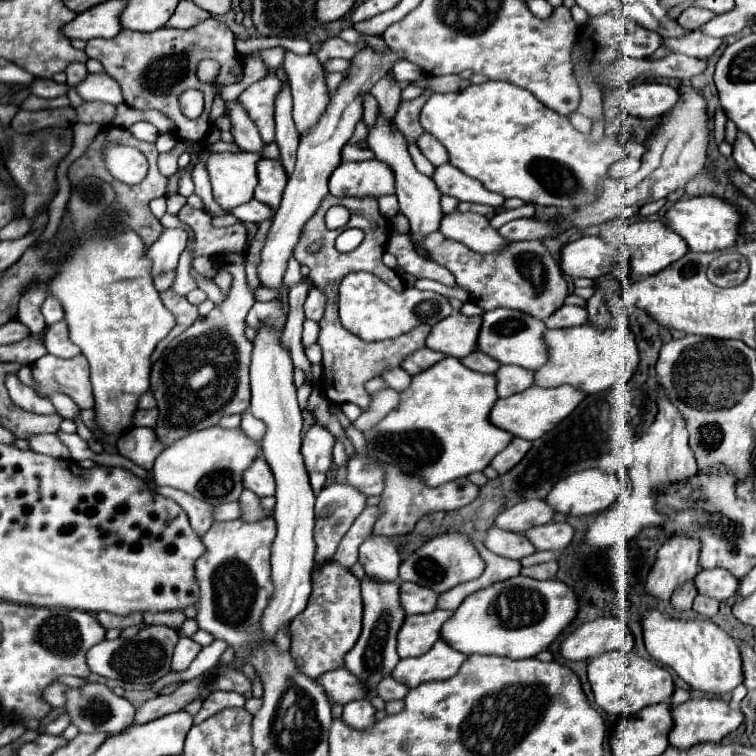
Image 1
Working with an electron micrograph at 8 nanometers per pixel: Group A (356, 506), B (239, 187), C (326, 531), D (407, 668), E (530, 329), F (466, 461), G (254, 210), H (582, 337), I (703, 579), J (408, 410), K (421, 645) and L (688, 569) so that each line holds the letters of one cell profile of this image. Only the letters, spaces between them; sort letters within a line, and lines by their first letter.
A C
B
D
E
F J
G
H
I
K
L

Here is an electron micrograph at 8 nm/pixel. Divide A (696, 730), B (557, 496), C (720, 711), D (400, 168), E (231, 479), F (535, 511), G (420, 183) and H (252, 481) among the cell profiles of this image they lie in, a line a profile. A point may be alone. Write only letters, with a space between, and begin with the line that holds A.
A C
B
D G
E
F
H

